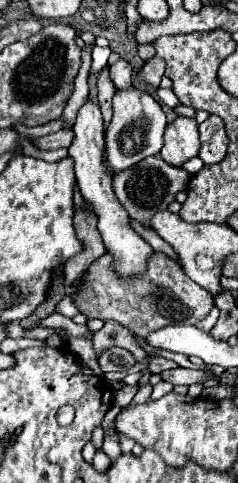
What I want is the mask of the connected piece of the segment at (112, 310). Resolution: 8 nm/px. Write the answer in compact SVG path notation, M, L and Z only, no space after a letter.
M108 252L102 254L76 282L72 300L86 318L100 318L104 322L114 320L136 336L146 336L168 324L196 324L208 316L214 306L210 292L194 284L182 268L178 268L178 262L168 258L164 252L154 252L146 264L146 272L134 276L134 280L118 276L114 270L114 258Z

